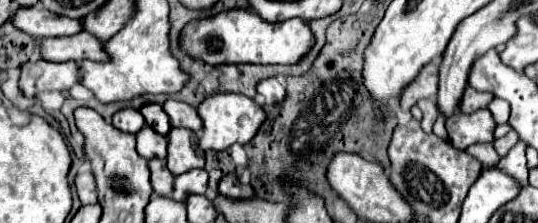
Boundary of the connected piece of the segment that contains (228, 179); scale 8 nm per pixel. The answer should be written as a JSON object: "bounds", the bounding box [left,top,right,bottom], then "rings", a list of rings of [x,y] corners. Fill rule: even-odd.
{"bounds":[218,173,254,199],"rings":[[[228,173],[228,175],[224,175],[220,179],[218,191],[222,195],[226,195],[226,197],[232,197],[232,199],[248,199],[248,197],[254,197],[252,187],[250,185],[242,185],[234,173]]]}

